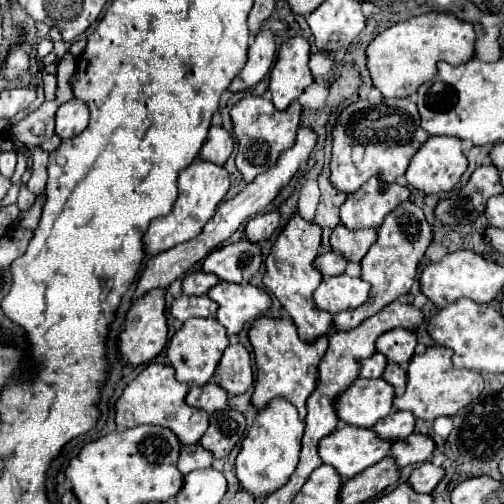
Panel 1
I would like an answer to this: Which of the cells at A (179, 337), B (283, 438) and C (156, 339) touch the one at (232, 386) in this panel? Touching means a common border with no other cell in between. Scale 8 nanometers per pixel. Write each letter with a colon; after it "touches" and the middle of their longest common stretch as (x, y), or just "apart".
A: touches (220, 359)
B: apart
C: apart

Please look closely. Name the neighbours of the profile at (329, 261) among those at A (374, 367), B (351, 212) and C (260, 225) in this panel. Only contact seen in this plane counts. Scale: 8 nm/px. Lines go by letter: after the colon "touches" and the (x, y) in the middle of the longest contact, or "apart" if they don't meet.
A: apart
B: apart
C: apart

